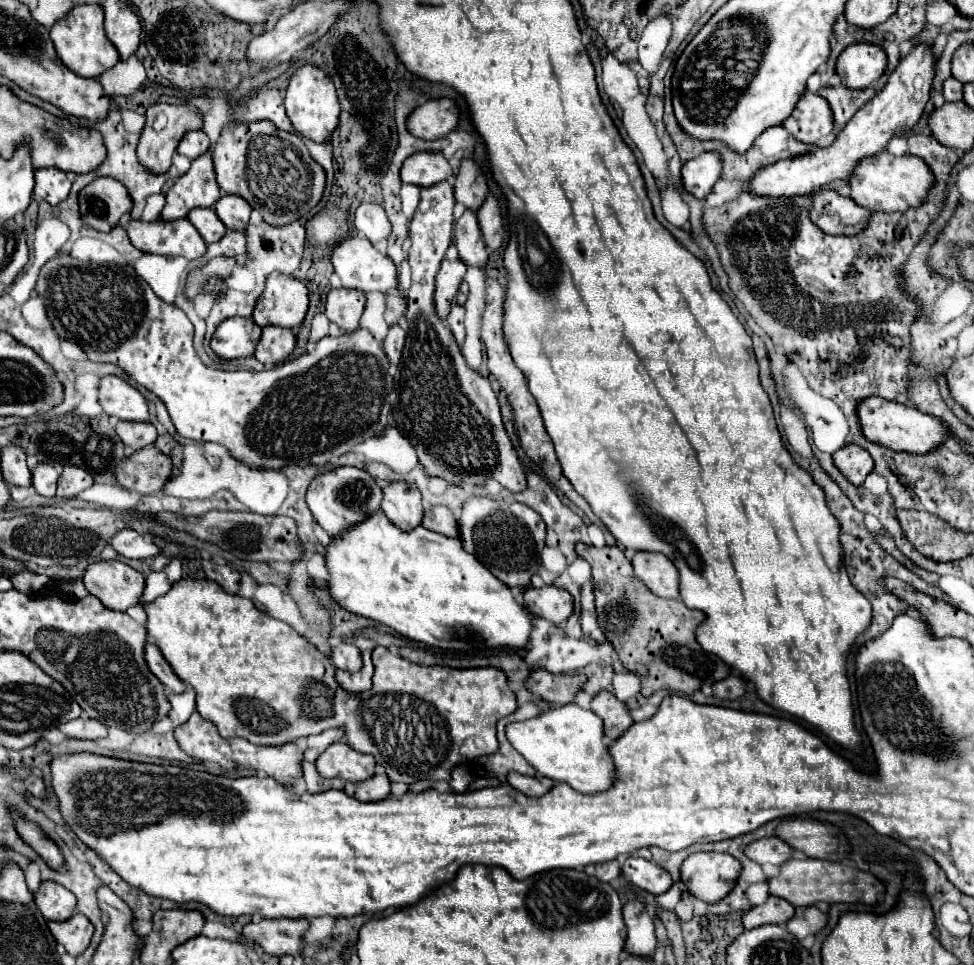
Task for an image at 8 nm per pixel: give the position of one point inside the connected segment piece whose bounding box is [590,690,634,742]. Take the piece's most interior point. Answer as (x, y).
(616, 718)

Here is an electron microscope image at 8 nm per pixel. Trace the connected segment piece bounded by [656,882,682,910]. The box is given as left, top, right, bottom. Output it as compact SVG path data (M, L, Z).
M680 882L680 884L674 884L668 892L656 896L656 904L658 904L660 908L674 910L674 906L676 906L678 900L680 900L680 894L682 894L682 882Z

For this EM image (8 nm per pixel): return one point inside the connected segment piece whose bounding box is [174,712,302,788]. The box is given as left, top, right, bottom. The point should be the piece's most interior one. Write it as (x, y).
(199, 738)

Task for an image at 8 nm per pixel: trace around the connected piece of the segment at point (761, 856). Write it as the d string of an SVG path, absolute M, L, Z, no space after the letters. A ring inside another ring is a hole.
M776 836L754 840L746 846L746 856L756 864L784 864L792 858L792 848L780 842Z

